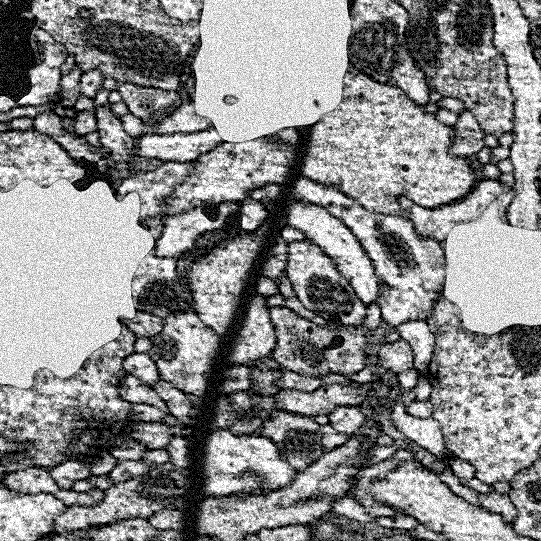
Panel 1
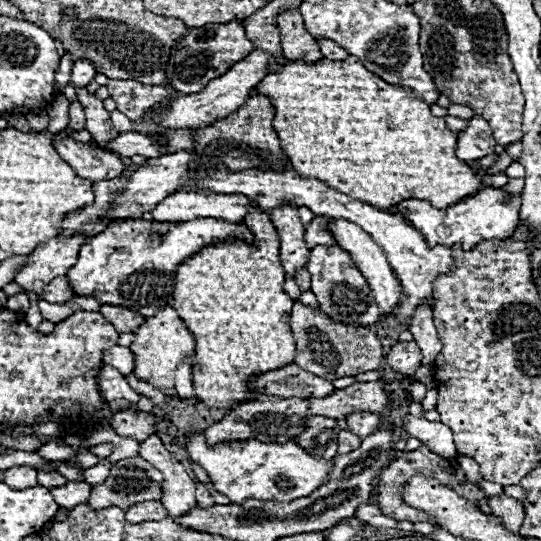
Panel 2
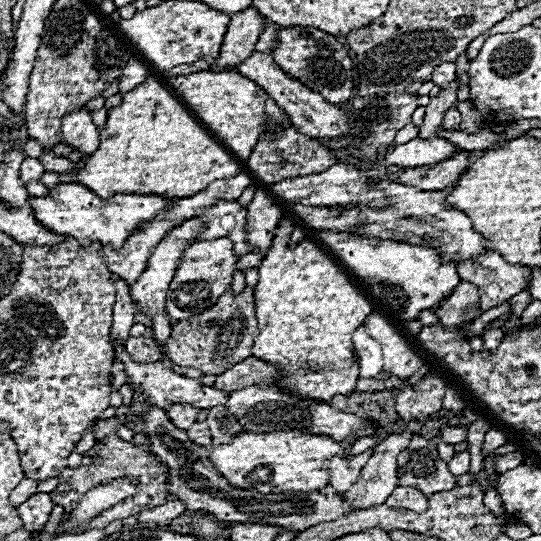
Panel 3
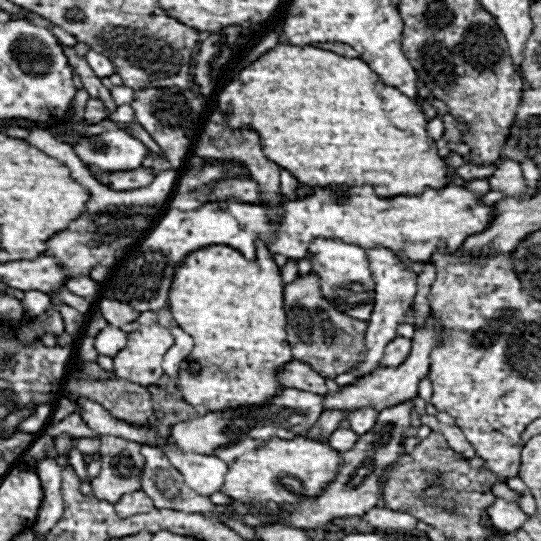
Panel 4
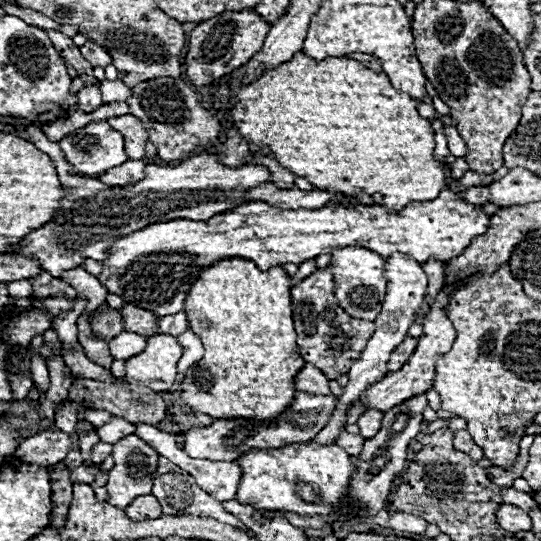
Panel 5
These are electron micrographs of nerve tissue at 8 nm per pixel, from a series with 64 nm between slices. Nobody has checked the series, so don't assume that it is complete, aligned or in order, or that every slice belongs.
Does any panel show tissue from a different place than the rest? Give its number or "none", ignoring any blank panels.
none

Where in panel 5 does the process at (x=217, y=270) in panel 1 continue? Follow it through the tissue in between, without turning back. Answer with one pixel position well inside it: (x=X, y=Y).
(x=243, y=316)

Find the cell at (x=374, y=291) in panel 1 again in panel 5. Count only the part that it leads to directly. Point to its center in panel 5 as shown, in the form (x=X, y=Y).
(x=407, y=284)

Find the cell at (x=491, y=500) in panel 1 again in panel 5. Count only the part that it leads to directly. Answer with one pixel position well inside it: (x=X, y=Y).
(x=510, y=517)

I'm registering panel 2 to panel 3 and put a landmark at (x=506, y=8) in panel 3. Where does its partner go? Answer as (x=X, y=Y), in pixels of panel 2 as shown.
(x=27, y=0)

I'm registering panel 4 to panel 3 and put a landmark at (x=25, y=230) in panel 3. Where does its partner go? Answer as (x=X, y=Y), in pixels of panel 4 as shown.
(x=515, y=232)

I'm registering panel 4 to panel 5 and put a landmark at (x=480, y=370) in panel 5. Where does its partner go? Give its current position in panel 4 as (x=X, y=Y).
(x=476, y=368)

